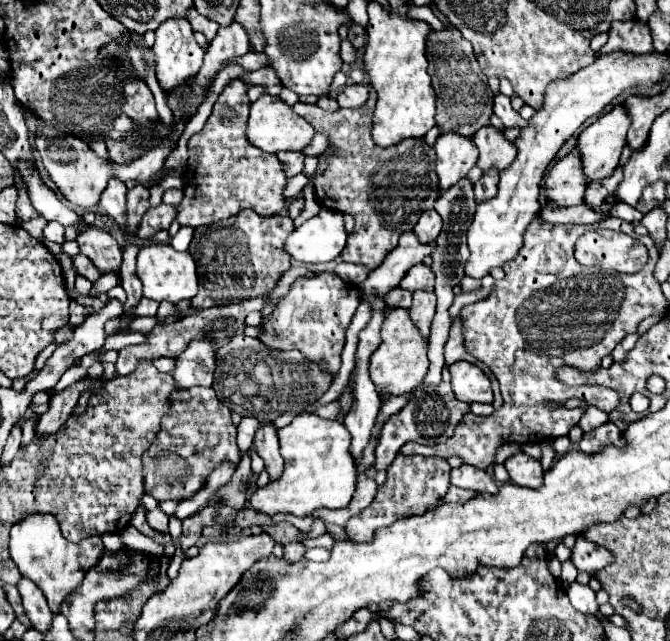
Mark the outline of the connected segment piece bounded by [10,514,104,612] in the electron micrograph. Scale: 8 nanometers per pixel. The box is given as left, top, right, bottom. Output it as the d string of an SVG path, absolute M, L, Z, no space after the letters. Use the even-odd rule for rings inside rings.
M30 514L30 518L16 522L10 530L10 558L16 562L20 574L30 578L42 590L52 612L58 612L60 602L82 584L86 570L94 566L102 554L104 546L98 536L78 544L64 540L58 520L52 514Z

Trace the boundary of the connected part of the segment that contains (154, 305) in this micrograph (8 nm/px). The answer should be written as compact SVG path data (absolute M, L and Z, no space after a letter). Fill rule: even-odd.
M142 298L136 306L130 308L130 314L134 316L154 316L158 310L158 302L150 300L150 298Z

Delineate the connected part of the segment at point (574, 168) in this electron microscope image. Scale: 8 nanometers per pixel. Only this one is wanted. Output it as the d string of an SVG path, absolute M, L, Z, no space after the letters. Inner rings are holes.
M578 146L560 158L544 180L544 196L550 198L558 208L578 206L584 202L588 182L582 176L582 154Z

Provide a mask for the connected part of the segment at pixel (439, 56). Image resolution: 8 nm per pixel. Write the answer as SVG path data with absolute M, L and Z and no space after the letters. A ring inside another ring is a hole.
M444 28L442 32L434 30L426 44L426 56L430 62L428 72L432 76L432 88L438 98L436 124L442 132L456 128L460 134L472 136L478 128L490 124L494 92L488 90L488 78L482 74L470 42L464 40L456 28Z

